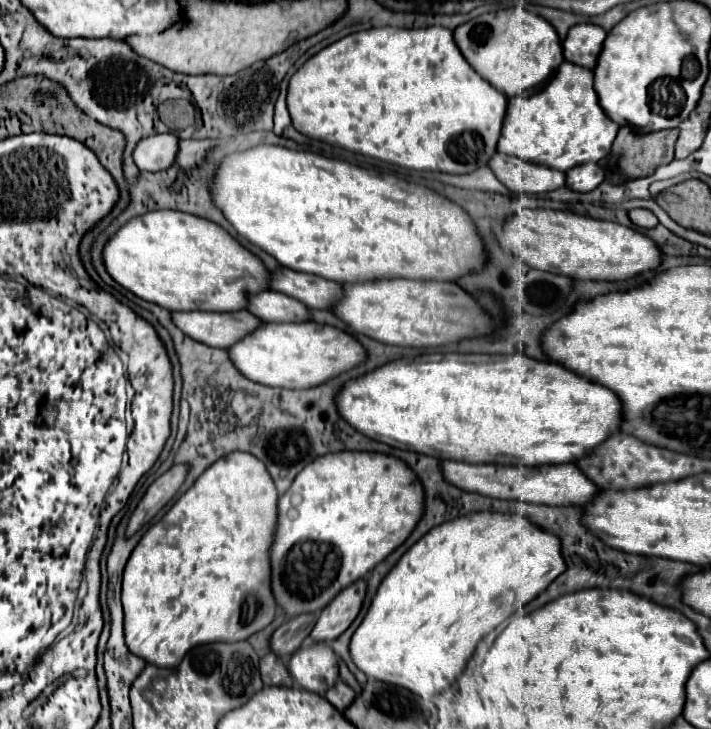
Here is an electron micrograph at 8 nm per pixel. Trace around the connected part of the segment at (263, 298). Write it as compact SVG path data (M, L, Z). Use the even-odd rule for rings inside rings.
M261 291L257 295L247 297L247 311L253 313L261 321L307 321L307 307L283 293L277 291Z

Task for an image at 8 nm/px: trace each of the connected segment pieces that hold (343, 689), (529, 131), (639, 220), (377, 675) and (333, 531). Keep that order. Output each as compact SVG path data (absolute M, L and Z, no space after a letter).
M339 681L333 689L329 689L329 691L325 693L325 699L327 699L333 707L337 707L337 711L343 713L343 711L353 703L355 693L353 693L353 689L351 689L349 685L345 685L343 681Z
M563 61L543 91L531 97L509 99L497 151L537 165L549 165L557 171L569 171L575 165L603 159L609 153L617 131L619 125L605 115L597 101L593 71Z
M631 209L629 211L629 219L637 227L655 227L659 223L657 217L647 209Z
M471 513L471 515L465 515L465 517L459 517L459 519L453 519L449 523L441 523L437 527L433 527L425 537L421 537L399 561L397 565L385 575L385 579L381 581L373 601L371 601L371 607L365 615L365 619L361 621L361 625L357 627L357 631L353 633L351 637L351 643L349 643L349 653L351 653L351 659L353 663L371 679L375 681L383 681L383 683L391 683L391 685L397 685L397 687L405 687L409 691L413 691L415 695L423 697L423 699L429 699L433 695L437 695L439 691L447 689L457 677L459 673L465 669L465 663L467 659L471 657L475 645L479 643L479 639L483 635L487 635L489 631L493 631L499 623L503 623L513 611L515 607L523 607L527 605L531 599L535 599L541 591L547 589L547 585L565 571L565 563L561 559L561 547L559 547L559 539L543 529L537 529L535 525L531 525L525 517L521 515L503 515L503 513Z
M341 451L341 453L329 453L325 457L317 457L313 463L309 463L293 481L289 491L279 497L277 503L277 525L273 533L271 543L271 591L275 597L275 603L285 611L287 617L295 617L301 613L317 613L321 611L341 589L351 585L357 579L363 579L377 563L381 563L393 549L397 549L415 529L417 521L423 515L423 487L417 479L417 475L399 459L383 453L367 453L367 451Z

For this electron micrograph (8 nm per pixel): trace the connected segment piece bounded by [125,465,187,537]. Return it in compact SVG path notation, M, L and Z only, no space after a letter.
M173 465L167 473L163 473L159 479L153 481L153 485L147 489L143 499L131 513L131 519L125 529L125 537L135 535L145 523L151 521L151 517L155 517L171 501L171 497L185 481L185 475L187 475L185 465Z

